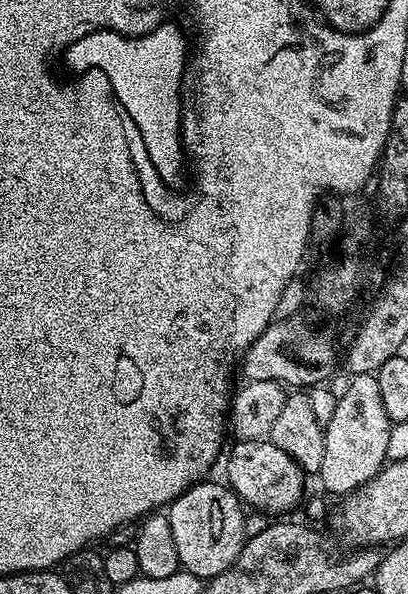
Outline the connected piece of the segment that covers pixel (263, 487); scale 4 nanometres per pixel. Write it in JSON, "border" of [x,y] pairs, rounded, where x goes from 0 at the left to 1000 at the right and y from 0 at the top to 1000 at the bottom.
{"border":[[[664,739],[645,741],[578,741],[556,763],[559,803],[556,813],[571,828],[610,857],[637,865],[657,862],[706,862],[745,835],[745,806],[750,796],[743,788],[701,764],[701,758],[681,758]]]}

